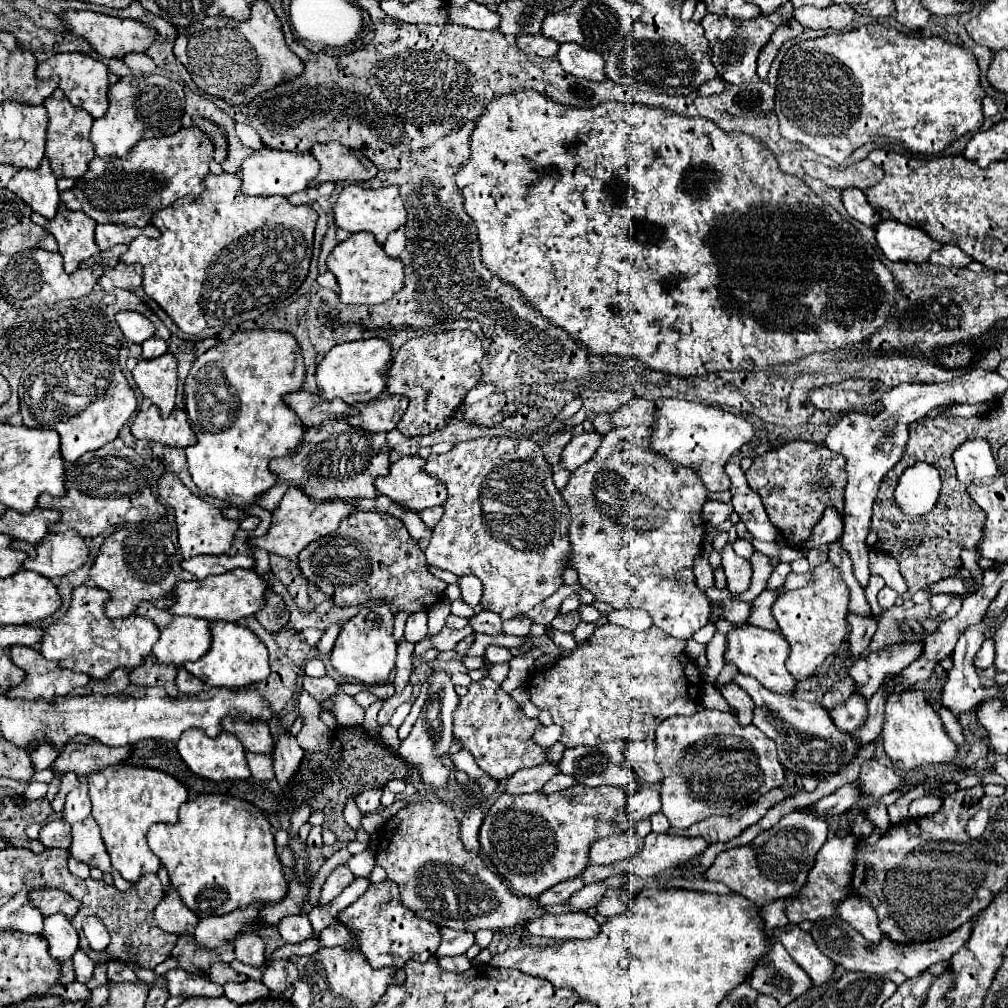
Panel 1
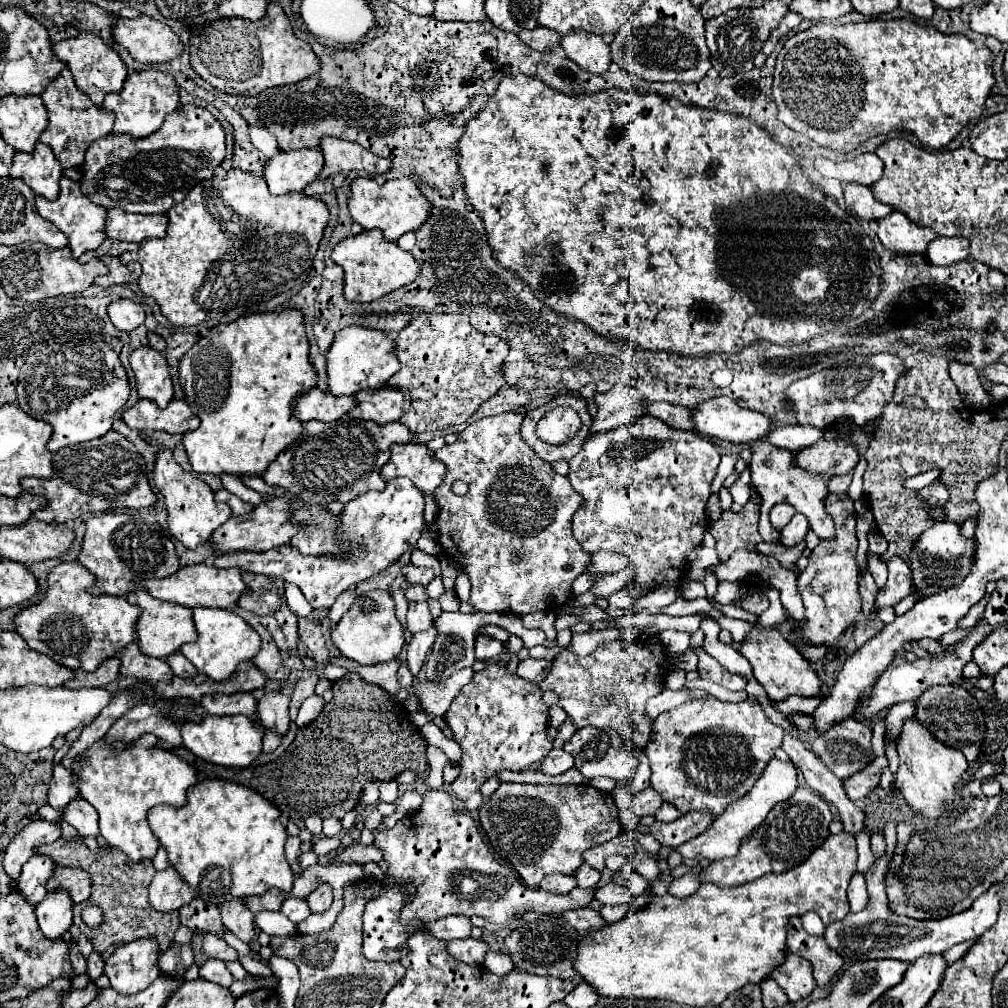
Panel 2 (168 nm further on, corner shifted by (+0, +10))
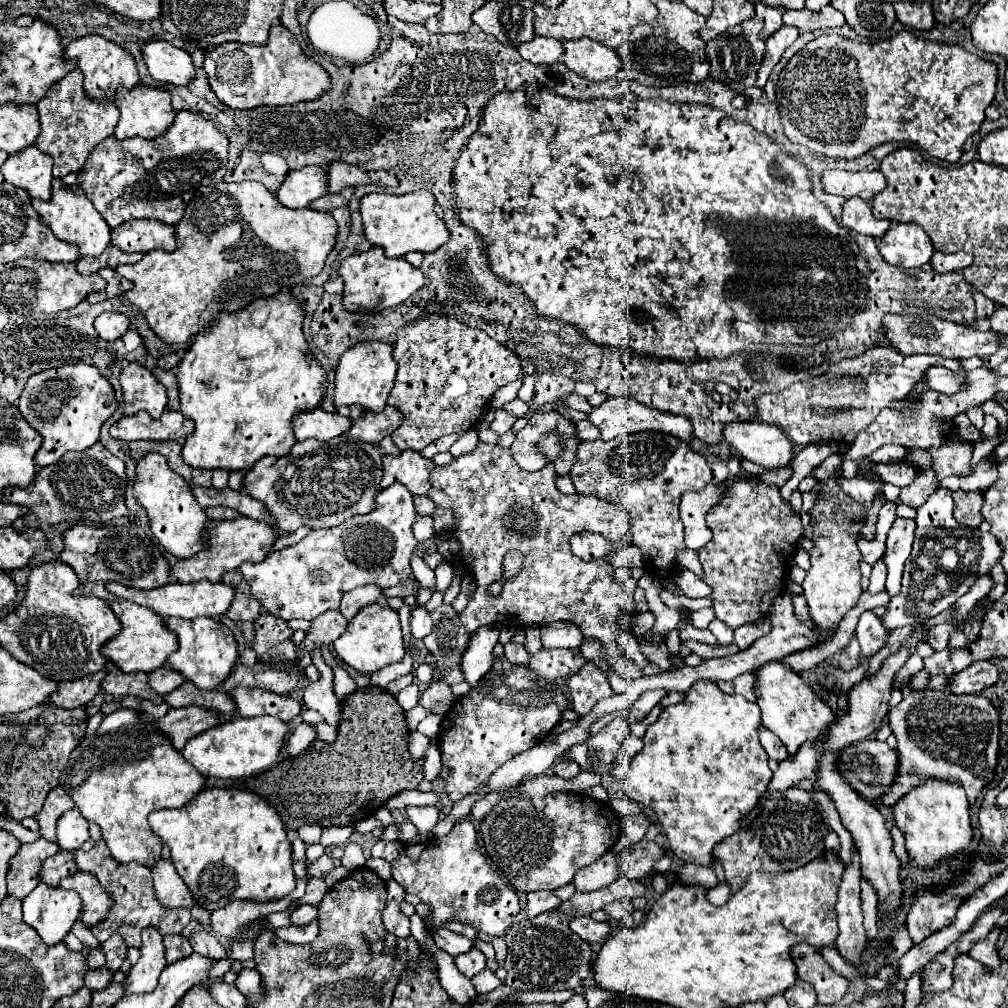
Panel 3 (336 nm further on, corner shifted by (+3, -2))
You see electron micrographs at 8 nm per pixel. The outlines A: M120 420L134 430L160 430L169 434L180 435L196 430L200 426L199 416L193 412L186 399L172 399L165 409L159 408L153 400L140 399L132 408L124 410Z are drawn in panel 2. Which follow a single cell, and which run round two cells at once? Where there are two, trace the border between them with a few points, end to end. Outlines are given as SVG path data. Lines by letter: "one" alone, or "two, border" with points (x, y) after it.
A: one

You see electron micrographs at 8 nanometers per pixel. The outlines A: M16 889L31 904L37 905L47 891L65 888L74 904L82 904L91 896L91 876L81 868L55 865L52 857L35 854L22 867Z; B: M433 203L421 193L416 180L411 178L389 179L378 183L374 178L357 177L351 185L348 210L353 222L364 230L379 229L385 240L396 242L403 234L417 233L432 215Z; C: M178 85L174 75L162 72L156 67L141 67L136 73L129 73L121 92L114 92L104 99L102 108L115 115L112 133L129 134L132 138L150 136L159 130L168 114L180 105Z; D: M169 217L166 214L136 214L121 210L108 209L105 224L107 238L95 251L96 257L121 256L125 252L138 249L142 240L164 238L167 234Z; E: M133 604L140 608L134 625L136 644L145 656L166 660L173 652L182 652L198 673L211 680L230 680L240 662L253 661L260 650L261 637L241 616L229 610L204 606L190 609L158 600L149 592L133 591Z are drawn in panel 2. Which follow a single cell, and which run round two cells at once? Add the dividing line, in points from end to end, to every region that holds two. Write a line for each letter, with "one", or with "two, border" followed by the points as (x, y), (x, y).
A: two, border (56, 865), (55, 870), (47, 881), (48, 890)
B: one
C: one
D: two, border (107, 238), (133, 241), (138, 244)
E: two, border (192, 609), (191, 616), (196, 637), (192, 642), (184, 643), (179, 650)

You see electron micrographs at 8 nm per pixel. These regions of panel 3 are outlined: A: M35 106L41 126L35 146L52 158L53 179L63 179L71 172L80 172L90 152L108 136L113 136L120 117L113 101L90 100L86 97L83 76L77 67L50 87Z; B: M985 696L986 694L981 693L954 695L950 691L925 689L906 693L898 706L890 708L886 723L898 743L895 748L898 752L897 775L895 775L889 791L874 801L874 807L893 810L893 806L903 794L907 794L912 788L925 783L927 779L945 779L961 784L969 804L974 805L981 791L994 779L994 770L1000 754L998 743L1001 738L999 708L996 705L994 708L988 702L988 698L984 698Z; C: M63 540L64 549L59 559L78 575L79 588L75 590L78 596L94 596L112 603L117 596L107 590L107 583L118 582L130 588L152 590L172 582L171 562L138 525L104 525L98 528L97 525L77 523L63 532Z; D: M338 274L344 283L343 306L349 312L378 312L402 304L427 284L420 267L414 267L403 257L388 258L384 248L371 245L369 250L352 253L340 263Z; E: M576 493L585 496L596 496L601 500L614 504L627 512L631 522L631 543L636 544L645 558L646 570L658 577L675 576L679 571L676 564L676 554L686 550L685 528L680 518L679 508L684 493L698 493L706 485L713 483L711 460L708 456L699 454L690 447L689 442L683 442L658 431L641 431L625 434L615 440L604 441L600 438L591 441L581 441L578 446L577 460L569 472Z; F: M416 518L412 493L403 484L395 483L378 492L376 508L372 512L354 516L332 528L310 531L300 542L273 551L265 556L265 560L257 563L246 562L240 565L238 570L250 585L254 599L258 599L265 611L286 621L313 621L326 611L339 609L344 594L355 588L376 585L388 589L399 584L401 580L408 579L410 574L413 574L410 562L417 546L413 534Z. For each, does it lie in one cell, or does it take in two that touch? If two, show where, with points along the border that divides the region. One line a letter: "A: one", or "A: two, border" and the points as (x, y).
A: one
B: one
C: one
D: one
E: one
F: one

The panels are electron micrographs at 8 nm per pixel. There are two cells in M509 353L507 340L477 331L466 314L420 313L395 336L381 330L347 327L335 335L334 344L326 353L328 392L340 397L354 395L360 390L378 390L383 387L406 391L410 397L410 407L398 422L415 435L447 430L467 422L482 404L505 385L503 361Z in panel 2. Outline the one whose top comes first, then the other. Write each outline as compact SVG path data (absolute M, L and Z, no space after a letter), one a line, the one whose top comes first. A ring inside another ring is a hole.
M420 313L395 334L394 342L400 368L388 387L409 394L409 410L398 422L415 435L467 422L506 383L503 361L510 353L509 343L477 331L466 314Z
M363 327L343 328L326 353L328 392L340 397L354 395L360 390L388 387L389 379L399 368L393 334Z

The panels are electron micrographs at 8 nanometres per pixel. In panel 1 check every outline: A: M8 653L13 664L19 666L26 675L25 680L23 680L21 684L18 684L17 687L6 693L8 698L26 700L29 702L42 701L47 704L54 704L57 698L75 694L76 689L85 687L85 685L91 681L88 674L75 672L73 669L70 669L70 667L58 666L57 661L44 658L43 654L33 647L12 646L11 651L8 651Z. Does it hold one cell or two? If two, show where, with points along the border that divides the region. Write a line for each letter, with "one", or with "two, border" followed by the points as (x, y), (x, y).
A: one

